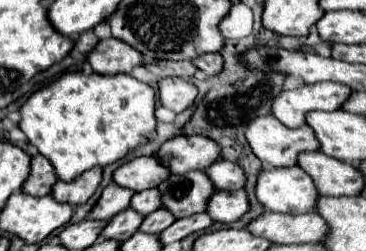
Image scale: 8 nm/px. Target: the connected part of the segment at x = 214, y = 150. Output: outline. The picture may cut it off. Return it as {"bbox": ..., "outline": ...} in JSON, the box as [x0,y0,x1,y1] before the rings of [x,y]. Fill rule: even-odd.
{"bbox":[158,137,222,175],"outline":[[[174,137],[166,141],[158,153],[160,161],[166,163],[166,167],[172,173],[184,175],[186,171],[206,171],[210,163],[218,161],[222,155],[222,149],[218,143],[214,143],[208,137]]]}

